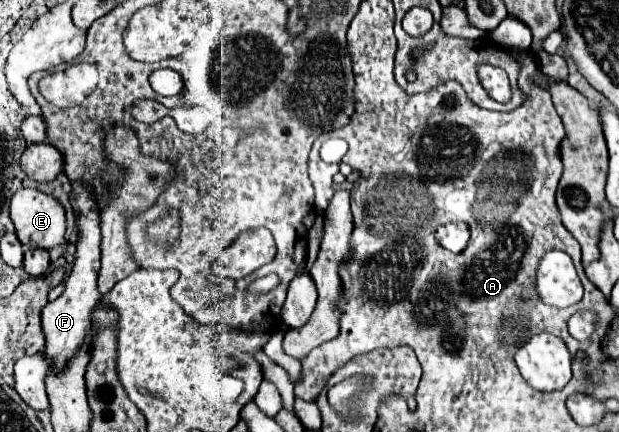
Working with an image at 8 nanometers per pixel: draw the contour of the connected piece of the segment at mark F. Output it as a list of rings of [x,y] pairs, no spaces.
[[[73,183],[69,199],[73,203],[73,211],[79,213],[77,217],[79,243],[77,243],[77,253],[75,253],[75,265],[71,269],[69,279],[65,281],[63,295],[43,307],[43,333],[45,333],[43,353],[55,371],[63,371],[67,363],[77,355],[81,345],[85,345],[85,335],[93,323],[89,311],[93,309],[93,303],[97,303],[99,299],[99,291],[97,291],[97,271],[99,271],[99,261],[101,261],[99,213],[81,183]]]

